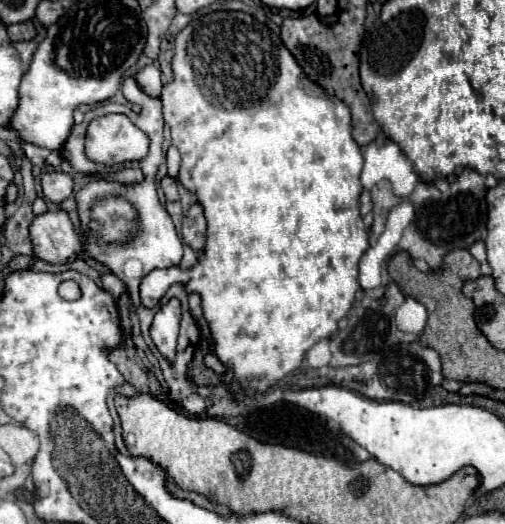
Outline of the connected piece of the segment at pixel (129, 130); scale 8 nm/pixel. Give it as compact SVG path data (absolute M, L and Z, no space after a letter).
M107 115L89 123L85 153L95 163L123 163L147 155L149 139L125 115Z

